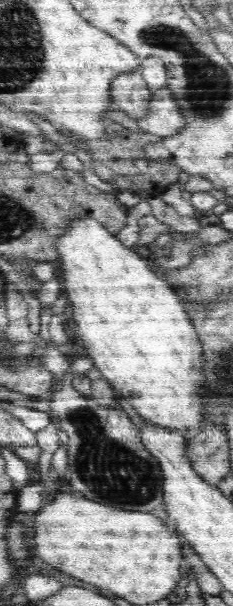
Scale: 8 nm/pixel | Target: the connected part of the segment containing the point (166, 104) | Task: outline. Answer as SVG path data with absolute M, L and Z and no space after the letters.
M162 87L152 93L151 99L148 100L147 115L143 116L142 121L138 121L140 129L161 139L182 132L184 124L187 123L186 118L180 115L170 91Z

